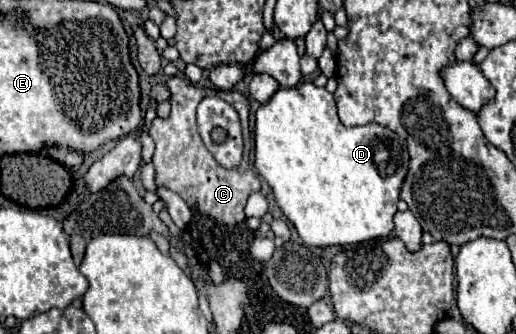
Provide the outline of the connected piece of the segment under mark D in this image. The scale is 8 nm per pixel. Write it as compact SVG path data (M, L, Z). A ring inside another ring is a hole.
M300 82L298 86L294 88L278 88L272 98L262 104L258 110L256 110L256 126L254 126L254 152L256 152L256 158L254 158L254 168L258 170L258 174L264 176L264 180L268 182L268 186L272 188L274 192L274 198L280 206L280 210L286 214L286 218L296 226L300 238L308 244L308 246L346 246L346 244L358 244L358 242L366 242L366 240L372 240L372 238L386 238L392 230L394 230L394 224L392 224L392 216L394 212L398 210L396 208L396 202L400 198L400 188L402 188L402 182L404 182L404 176L408 172L408 150L406 150L406 140L400 138L396 132L392 132L390 128L386 126L380 126L380 124L368 124L368 126L344 126L340 120L338 120L338 114L336 114L336 102L334 102L334 96L326 90L326 88L320 88L320 86L314 86L312 82Z

